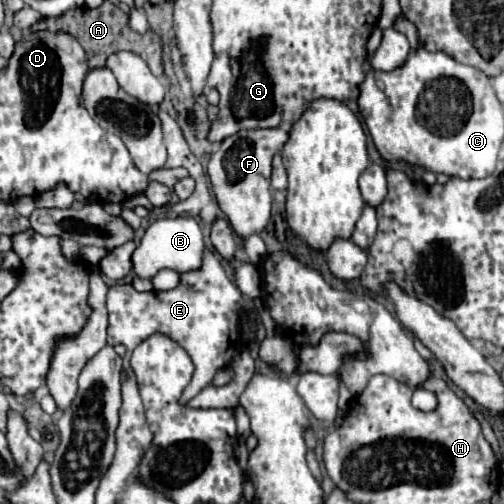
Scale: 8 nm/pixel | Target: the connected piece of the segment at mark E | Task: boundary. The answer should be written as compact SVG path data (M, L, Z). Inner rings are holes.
M206 250L204 254L204 266L194 272L186 272L180 276L180 284L174 290L166 292L136 292L132 284L116 284L108 292L108 344L124 344L126 352L132 352L144 338L148 338L154 332L162 332L170 336L172 340L180 342L180 346L190 354L196 370L192 376L190 386L184 390L182 404L186 404L194 394L198 394L204 386L212 382L218 370L228 366L234 354L238 352L240 342L240 290L228 276L222 256L214 250Z

